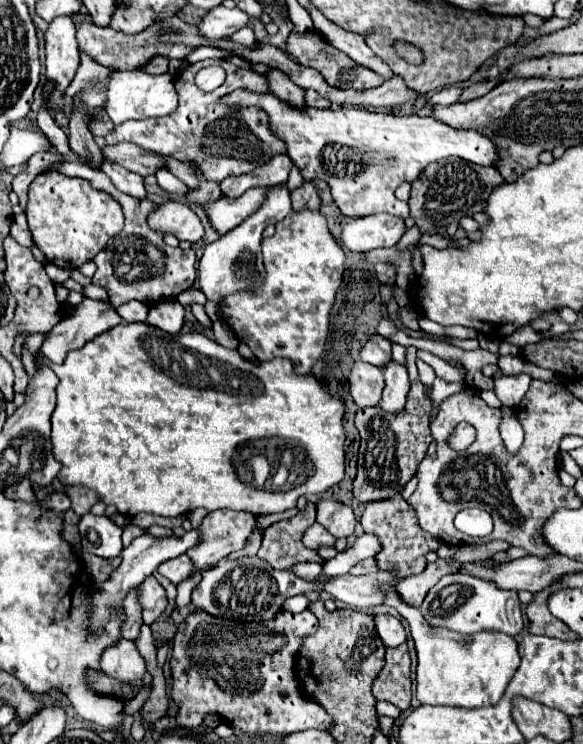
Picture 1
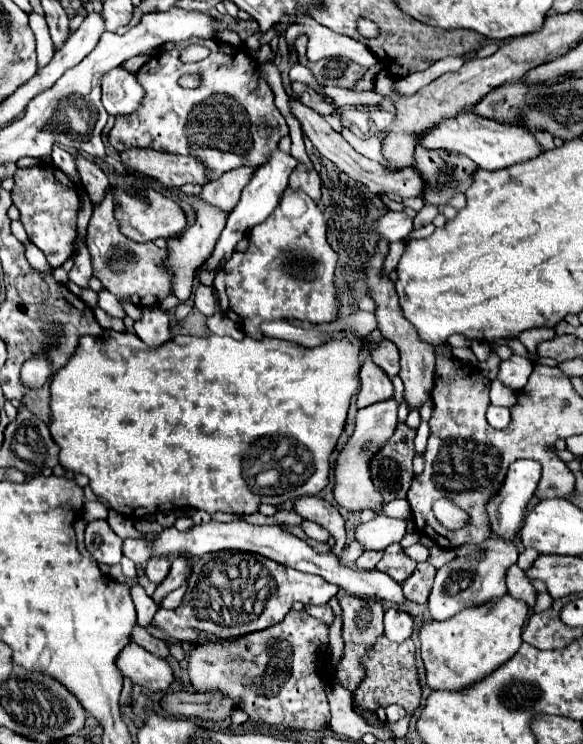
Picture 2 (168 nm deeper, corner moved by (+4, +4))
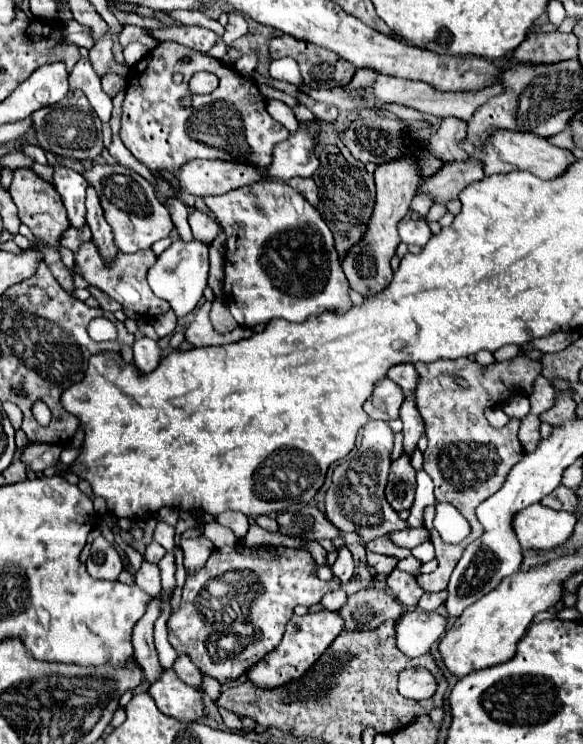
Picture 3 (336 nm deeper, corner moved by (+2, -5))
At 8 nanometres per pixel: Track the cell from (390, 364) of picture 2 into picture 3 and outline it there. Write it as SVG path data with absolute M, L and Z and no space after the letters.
M404 363L404 365L398 365L398 367L392 367L386 375L388 379L392 379L394 383L398 383L402 387L404 393L410 393L416 389L418 385L418 373L414 369L414 365L410 363Z

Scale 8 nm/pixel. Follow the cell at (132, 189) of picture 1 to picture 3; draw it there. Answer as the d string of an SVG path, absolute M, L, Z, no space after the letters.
M66 95L62 103L54 107L44 107L32 115L34 119L34 131L38 145L48 153L58 153L58 157L72 157L72 159L96 159L104 145L102 145L102 121L98 115L90 113L90 103L86 103L86 97L74 97Z

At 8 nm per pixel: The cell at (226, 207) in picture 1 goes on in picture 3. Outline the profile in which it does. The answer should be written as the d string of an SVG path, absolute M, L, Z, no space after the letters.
M174 241L150 267L148 271L148 285L160 299L170 303L170 309L176 313L176 317L188 315L198 299L202 297L202 291L206 287L208 279L208 245L202 245L198 241Z

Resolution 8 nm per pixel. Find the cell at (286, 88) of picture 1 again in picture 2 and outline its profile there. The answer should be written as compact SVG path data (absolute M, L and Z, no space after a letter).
M290 98L288 100L290 104L290 110L292 110L292 116L300 122L302 126L302 132L312 140L312 144L316 146L316 150L328 158L330 162L334 162L344 174L348 174L352 180L364 184L372 194L380 194L380 192L394 192L402 198L406 196L420 196L420 190L424 190L424 184L420 182L420 176L416 174L416 170L412 170L410 166L404 168L404 170L384 170L384 166L380 162L374 162L370 158L364 158L362 154L358 154L344 138L340 132L336 132L324 116L320 116L318 112L314 112L312 108L304 106L298 98Z

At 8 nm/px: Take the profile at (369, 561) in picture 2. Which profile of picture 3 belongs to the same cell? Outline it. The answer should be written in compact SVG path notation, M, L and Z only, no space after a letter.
M366 551L368 555L368 565L374 567L376 573L382 573L382 575L388 575L394 571L396 563L398 563L398 557L390 557L390 555L378 555L378 553L372 553L372 551Z

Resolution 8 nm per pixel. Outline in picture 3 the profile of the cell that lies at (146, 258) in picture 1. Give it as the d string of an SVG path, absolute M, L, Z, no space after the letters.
M90 241L82 243L80 249L74 253L74 273L84 277L90 285L94 285L94 287L102 289L104 293L108 293L122 307L134 309L142 317L156 317L156 315L162 315L162 313L166 313L170 309L170 305L166 301L162 301L162 299L158 299L150 291L150 287L146 283L146 273L154 263L156 263L156 255L154 255L152 249L148 249L148 251L132 253L132 255L118 253L118 259L114 259L114 267L102 267L102 257L98 257L98 249Z

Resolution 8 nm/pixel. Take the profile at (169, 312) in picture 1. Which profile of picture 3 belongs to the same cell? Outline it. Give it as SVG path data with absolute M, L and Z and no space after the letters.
M144 337L144 339L136 339L134 343L134 367L140 371L140 373L150 373L158 367L160 363L160 347L156 341Z

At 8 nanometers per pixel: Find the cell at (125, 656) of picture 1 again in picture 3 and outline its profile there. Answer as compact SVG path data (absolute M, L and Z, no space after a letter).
M172 669L164 671L162 679L150 685L148 693L154 697L158 709L174 719L196 721L206 715L202 695L184 681L180 681Z

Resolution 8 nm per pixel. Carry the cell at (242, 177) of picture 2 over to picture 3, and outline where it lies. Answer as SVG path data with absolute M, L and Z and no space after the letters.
M198 209L190 213L188 223L192 227L192 237L200 243L212 243L220 231L220 225L214 219L210 219L206 213L200 213Z

